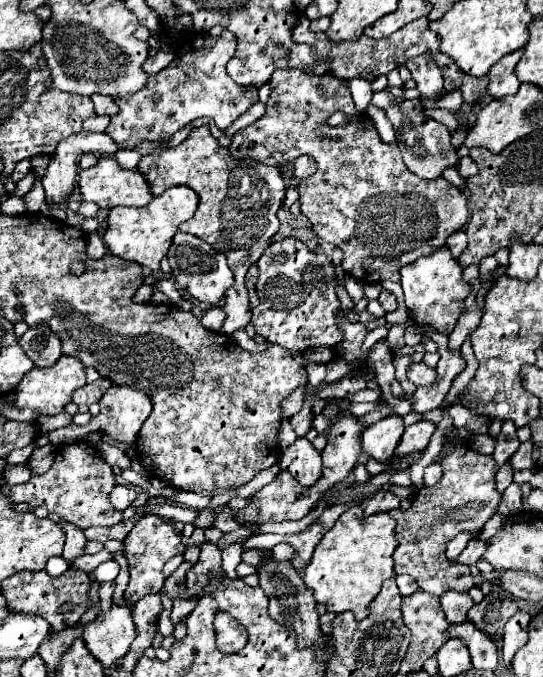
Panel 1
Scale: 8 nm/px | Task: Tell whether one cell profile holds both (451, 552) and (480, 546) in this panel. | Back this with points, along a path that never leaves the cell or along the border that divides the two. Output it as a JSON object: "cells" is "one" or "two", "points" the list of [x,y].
{"cells":"two","points":[[454,563],[458,555],[468,546],[468,543],[476,537]]}

